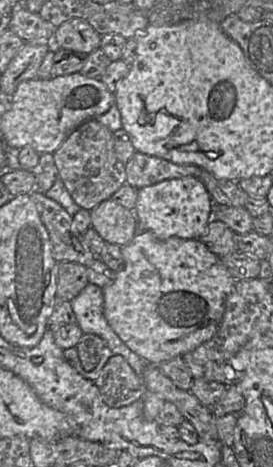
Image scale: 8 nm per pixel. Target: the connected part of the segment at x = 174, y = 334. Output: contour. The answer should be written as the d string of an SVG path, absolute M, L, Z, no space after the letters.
M138 231L128 244L121 247L121 252L124 260L122 270L115 272L114 280L102 288L104 295L103 312L111 328L129 349L143 358L148 364L159 366L165 361L193 351L214 336L225 311L226 298L231 293L235 283L235 279L224 266L219 256L211 252L207 246L198 239L171 237L166 240L160 240L150 231Z

